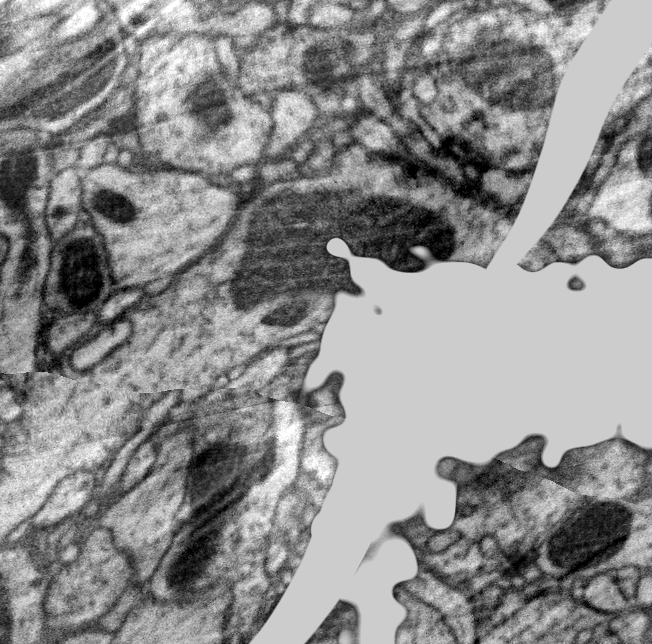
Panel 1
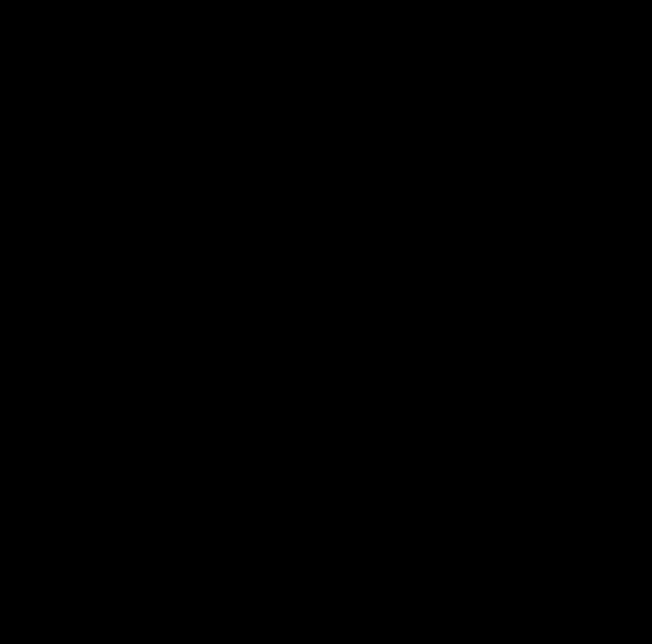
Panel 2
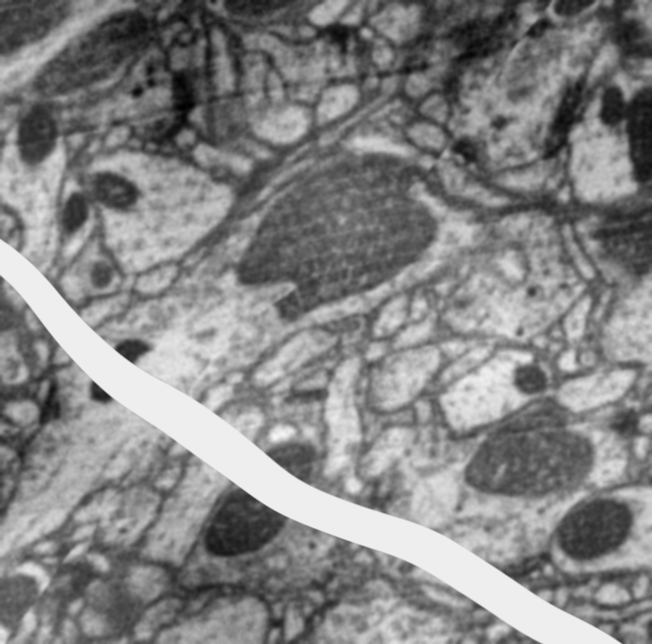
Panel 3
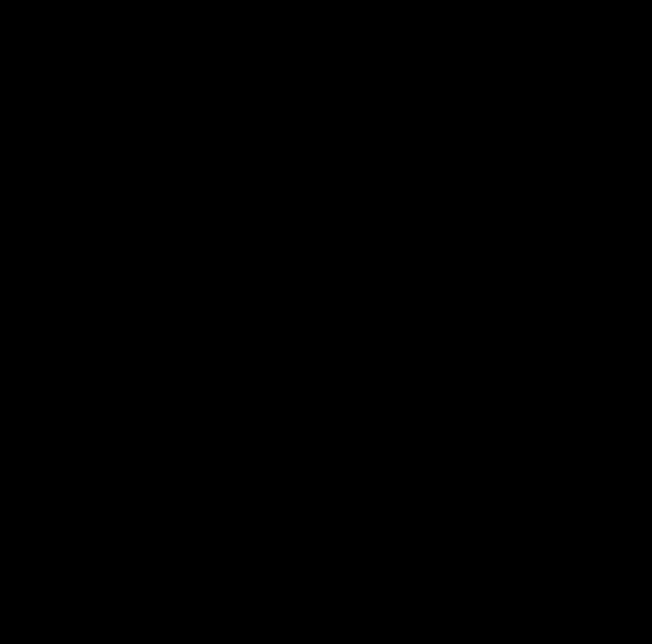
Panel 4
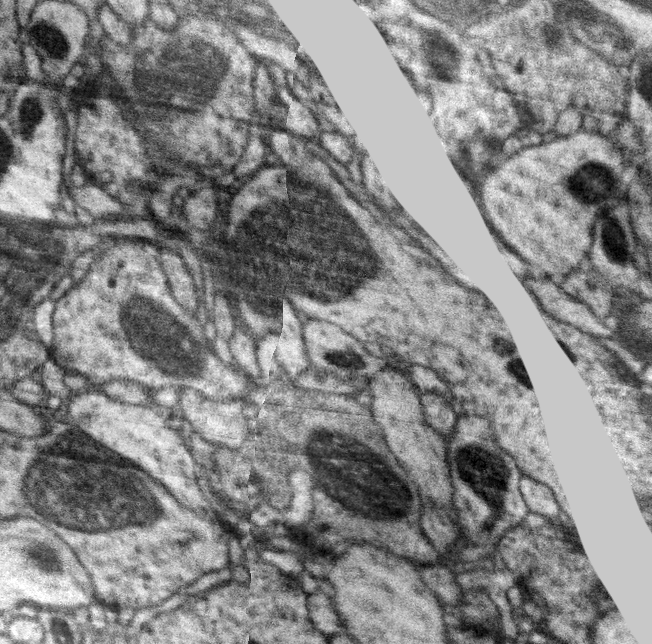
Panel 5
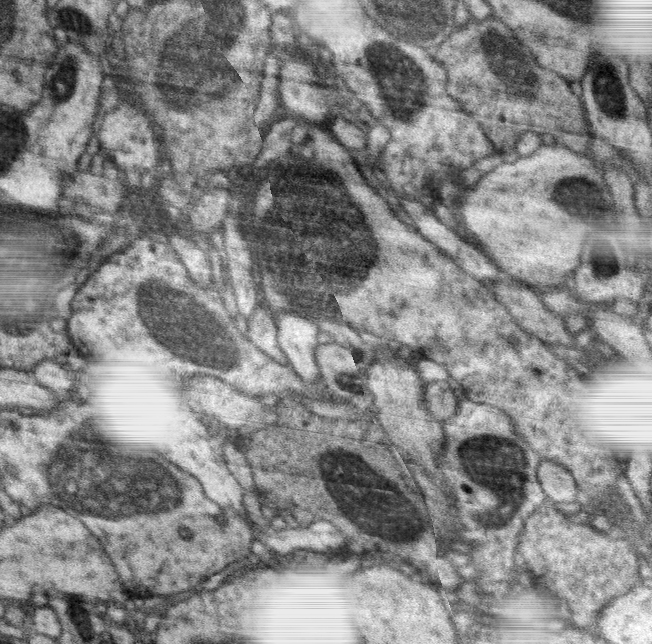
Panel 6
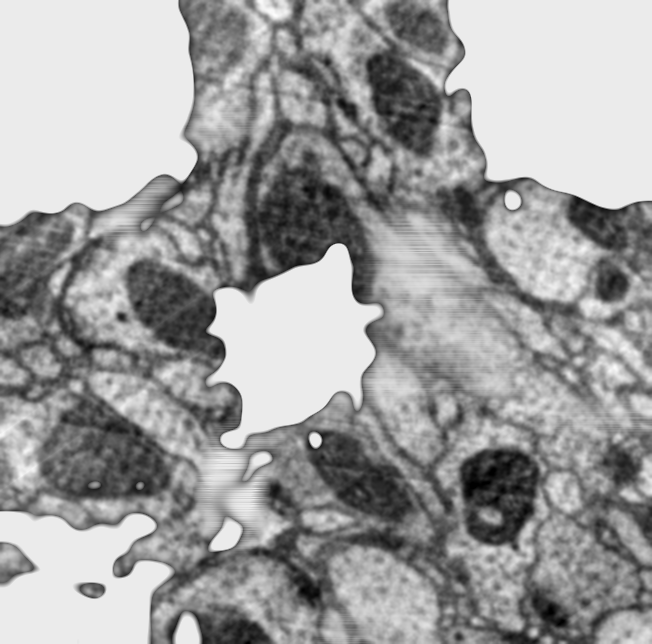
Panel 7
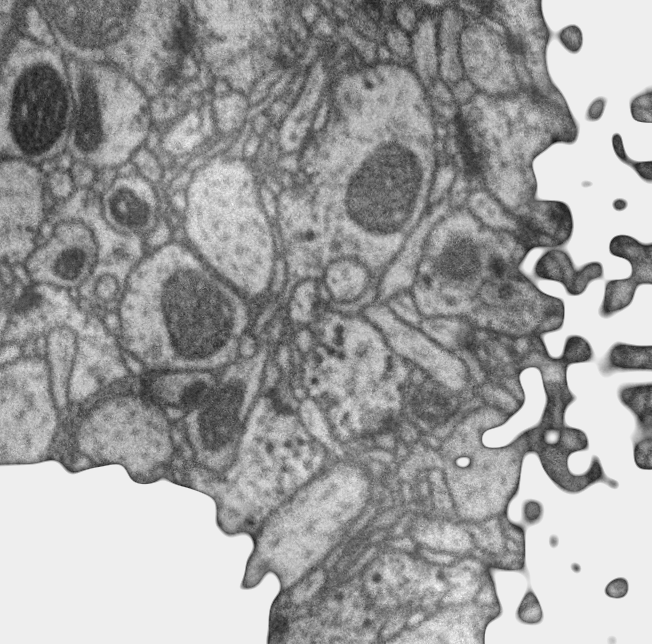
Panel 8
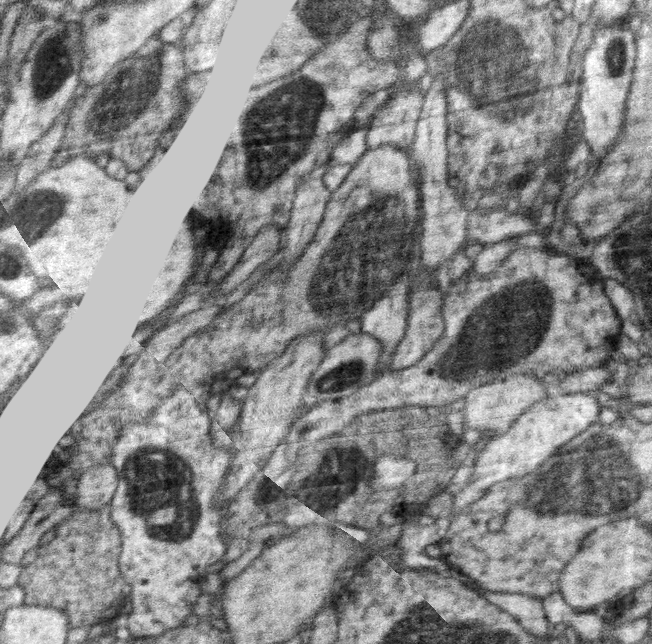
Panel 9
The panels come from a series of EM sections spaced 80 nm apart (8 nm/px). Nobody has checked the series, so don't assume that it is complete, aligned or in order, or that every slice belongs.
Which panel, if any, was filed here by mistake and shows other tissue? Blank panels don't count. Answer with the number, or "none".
8

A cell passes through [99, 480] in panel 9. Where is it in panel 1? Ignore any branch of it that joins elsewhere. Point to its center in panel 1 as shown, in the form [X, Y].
[73, 493]

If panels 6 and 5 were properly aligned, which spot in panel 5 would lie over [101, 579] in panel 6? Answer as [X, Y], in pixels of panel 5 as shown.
[80, 590]

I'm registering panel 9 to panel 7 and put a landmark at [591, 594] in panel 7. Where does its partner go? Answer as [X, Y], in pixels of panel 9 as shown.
[65, 592]

